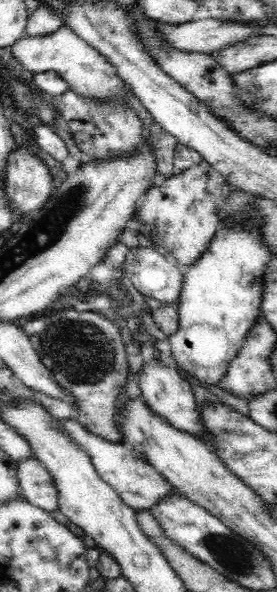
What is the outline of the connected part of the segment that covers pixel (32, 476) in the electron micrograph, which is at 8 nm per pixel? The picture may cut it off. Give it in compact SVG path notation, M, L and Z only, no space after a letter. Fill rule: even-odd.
M27 458L18 463L16 474L19 490L31 505L49 513L59 510L58 490L45 465Z

